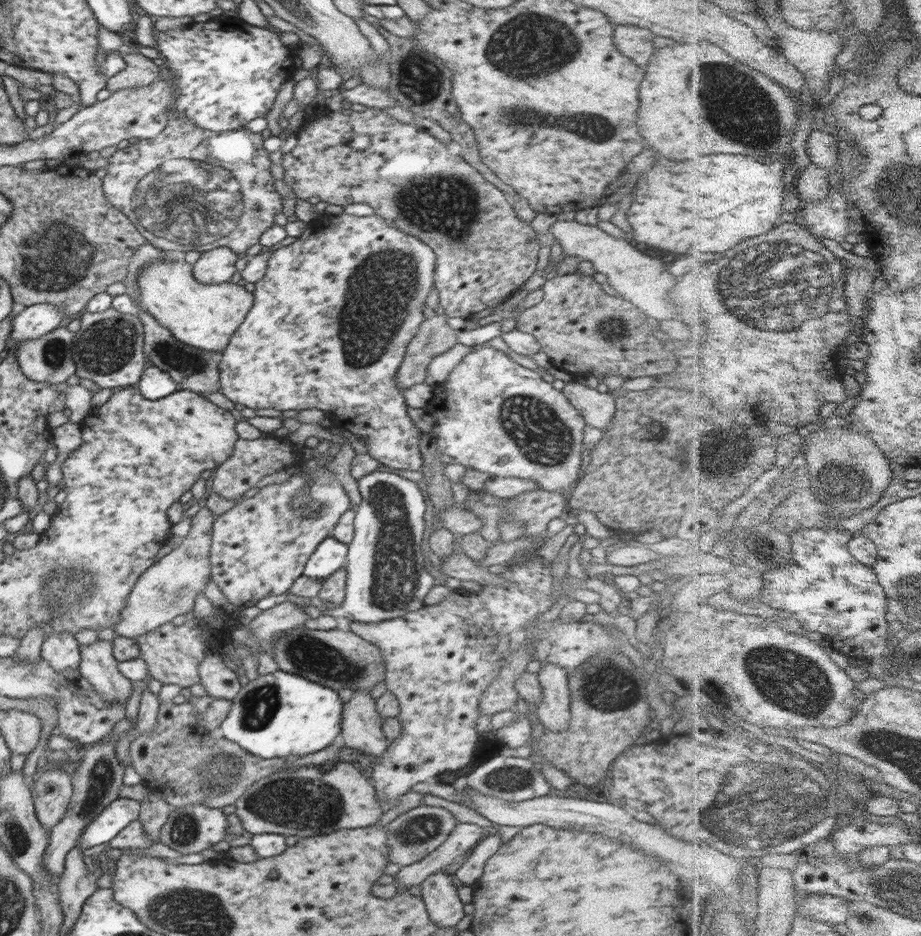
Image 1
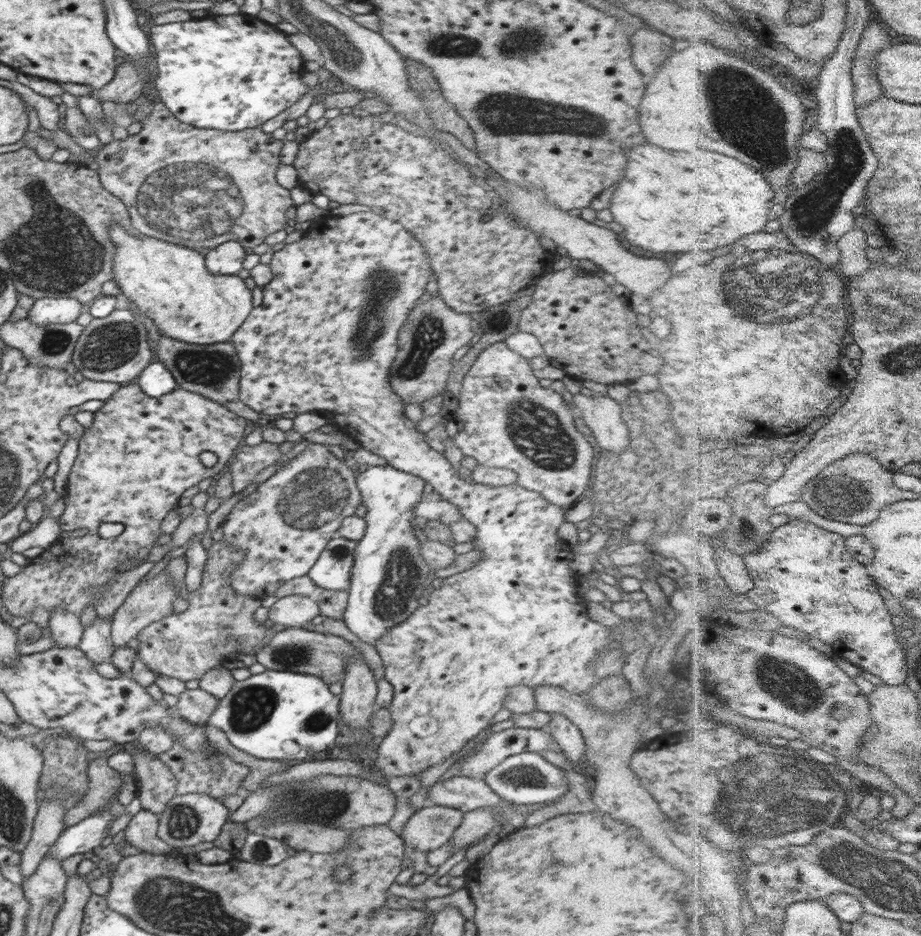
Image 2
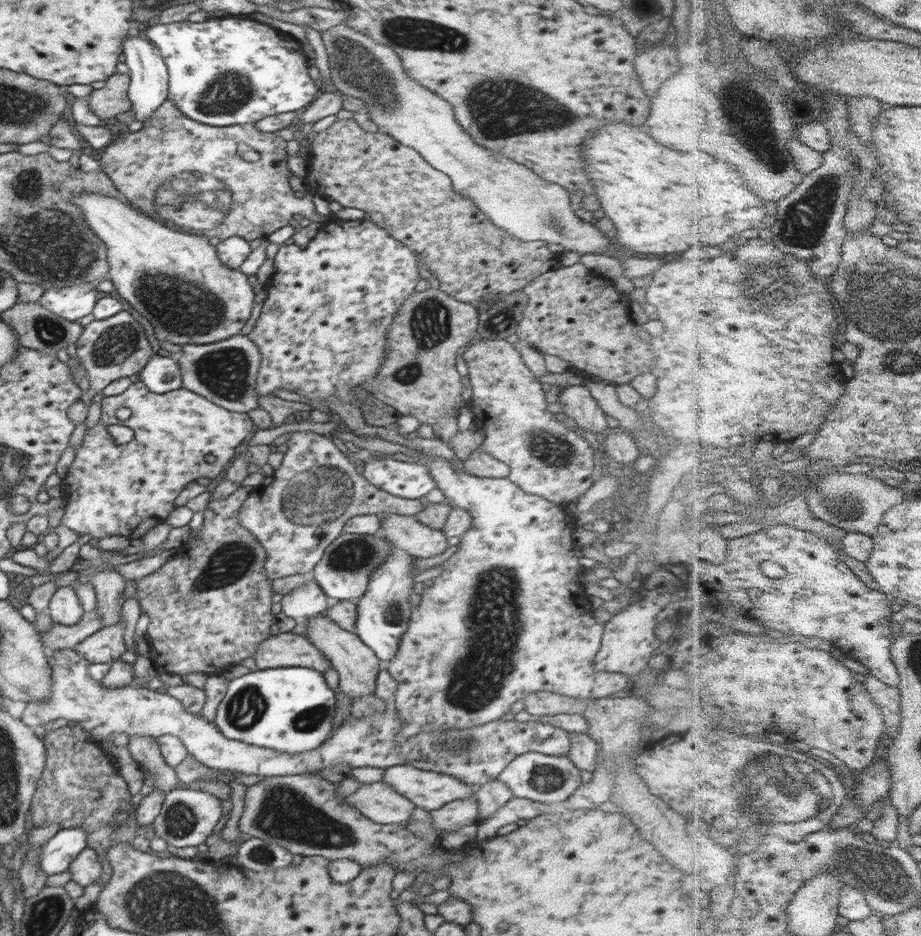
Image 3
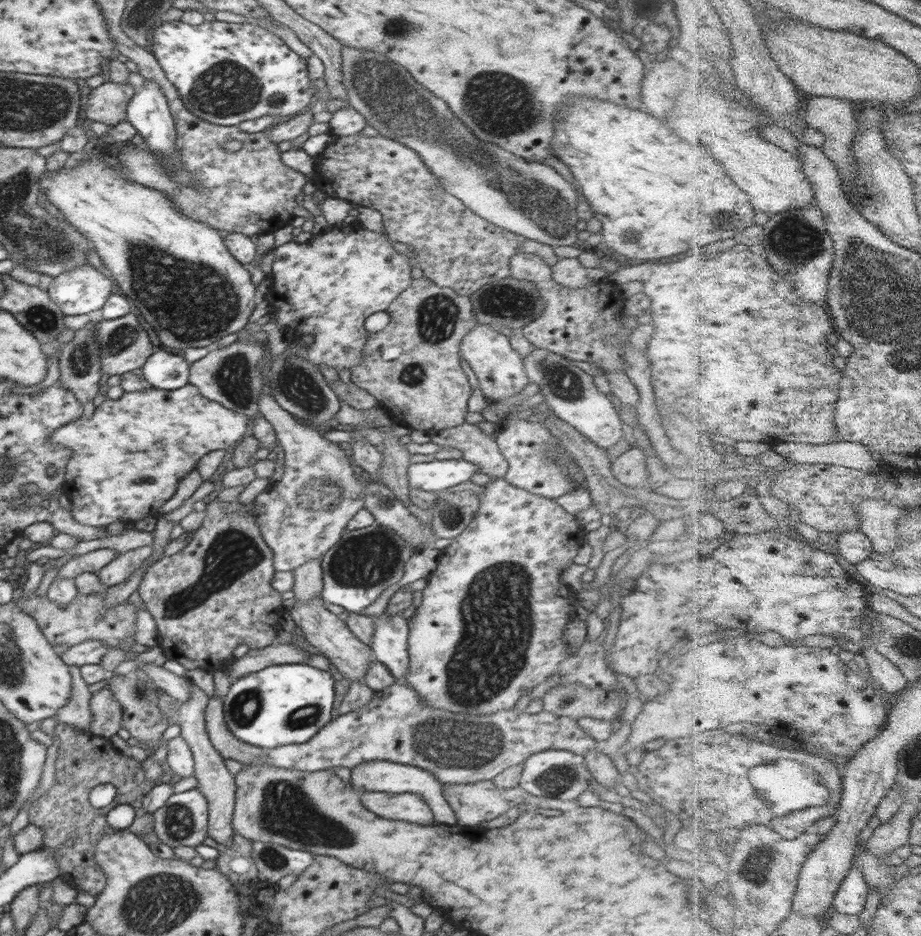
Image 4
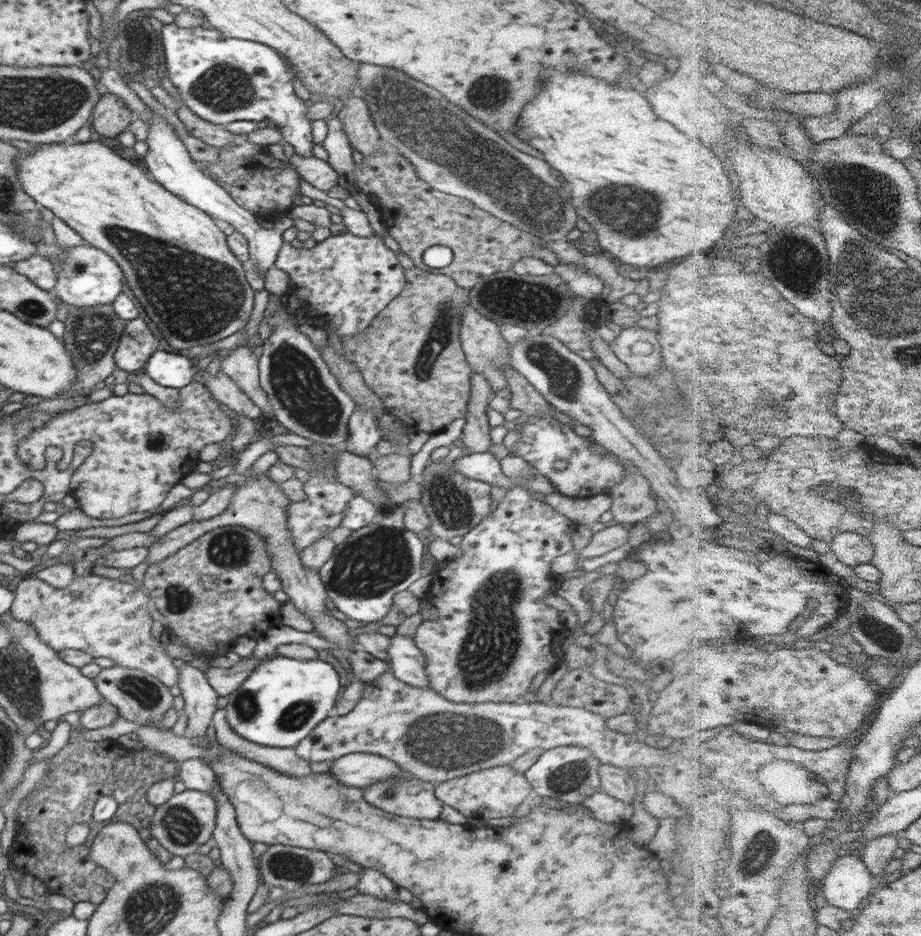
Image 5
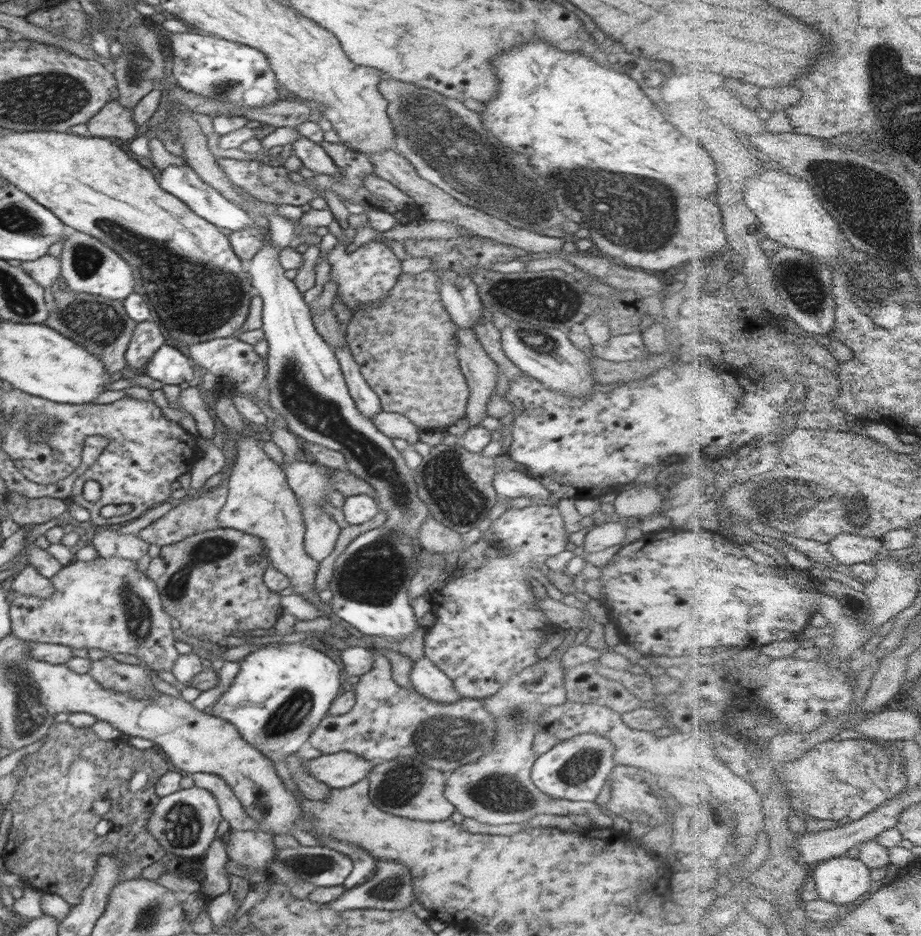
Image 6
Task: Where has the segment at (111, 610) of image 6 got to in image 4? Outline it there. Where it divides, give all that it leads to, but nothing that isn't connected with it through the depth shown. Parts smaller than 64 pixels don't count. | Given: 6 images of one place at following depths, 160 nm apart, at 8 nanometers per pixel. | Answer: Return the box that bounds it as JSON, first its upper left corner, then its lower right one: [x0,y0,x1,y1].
[14,590,193,703]

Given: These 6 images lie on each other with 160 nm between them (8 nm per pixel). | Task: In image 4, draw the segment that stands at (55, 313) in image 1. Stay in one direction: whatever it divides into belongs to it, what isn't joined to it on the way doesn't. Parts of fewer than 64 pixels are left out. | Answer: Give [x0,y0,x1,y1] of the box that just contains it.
[47,262,113,316]

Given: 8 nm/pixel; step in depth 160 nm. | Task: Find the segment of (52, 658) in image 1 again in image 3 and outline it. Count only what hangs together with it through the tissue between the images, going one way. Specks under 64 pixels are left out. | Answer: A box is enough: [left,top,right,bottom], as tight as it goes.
[47,586,83,626]

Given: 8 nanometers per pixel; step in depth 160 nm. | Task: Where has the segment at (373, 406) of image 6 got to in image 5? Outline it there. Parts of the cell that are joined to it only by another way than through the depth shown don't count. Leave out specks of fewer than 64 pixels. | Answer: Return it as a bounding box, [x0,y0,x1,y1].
[345,409,381,457]

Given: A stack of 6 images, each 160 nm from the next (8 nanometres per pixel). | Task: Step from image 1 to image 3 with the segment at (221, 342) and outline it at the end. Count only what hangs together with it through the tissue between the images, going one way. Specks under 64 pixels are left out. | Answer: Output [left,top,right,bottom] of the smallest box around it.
[71,194,254,344]

